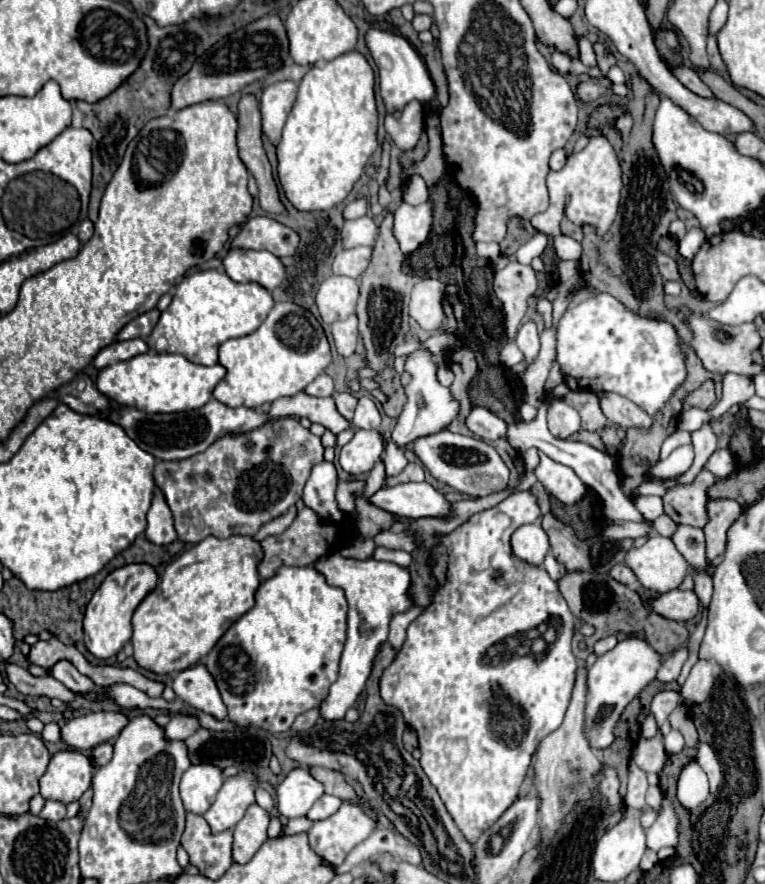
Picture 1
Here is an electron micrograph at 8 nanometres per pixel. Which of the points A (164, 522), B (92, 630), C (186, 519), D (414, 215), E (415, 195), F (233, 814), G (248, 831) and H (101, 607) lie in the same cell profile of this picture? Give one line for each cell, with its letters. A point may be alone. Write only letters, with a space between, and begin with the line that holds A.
A
B H
C
D
E
F
G

